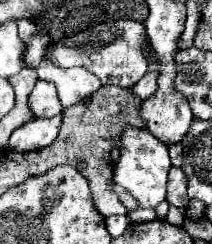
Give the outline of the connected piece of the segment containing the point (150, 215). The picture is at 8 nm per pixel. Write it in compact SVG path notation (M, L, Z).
M139 208L139 210L133 210L129 212L129 218L131 222L153 222L153 220L161 220L155 212L155 208Z

